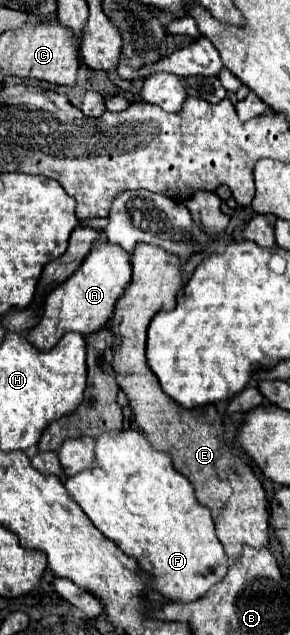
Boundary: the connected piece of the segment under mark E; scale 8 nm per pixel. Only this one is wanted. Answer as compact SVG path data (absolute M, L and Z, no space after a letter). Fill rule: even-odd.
M137 244L131 256L131 264L131 284L117 302L113 314L113 332L117 336L113 368L117 374L117 384L127 394L135 422L145 432L151 446L171 454L175 470L187 476L193 484L197 500L211 508L217 538L223 544L229 560L235 560L241 554L243 544L261 548L269 542L269 512L265 490L259 478L253 474L251 466L225 444L223 420L215 406L193 410L181 408L161 390L157 376L147 366L145 340L149 322L161 310L173 310L177 294L185 286L179 256L153 244Z

